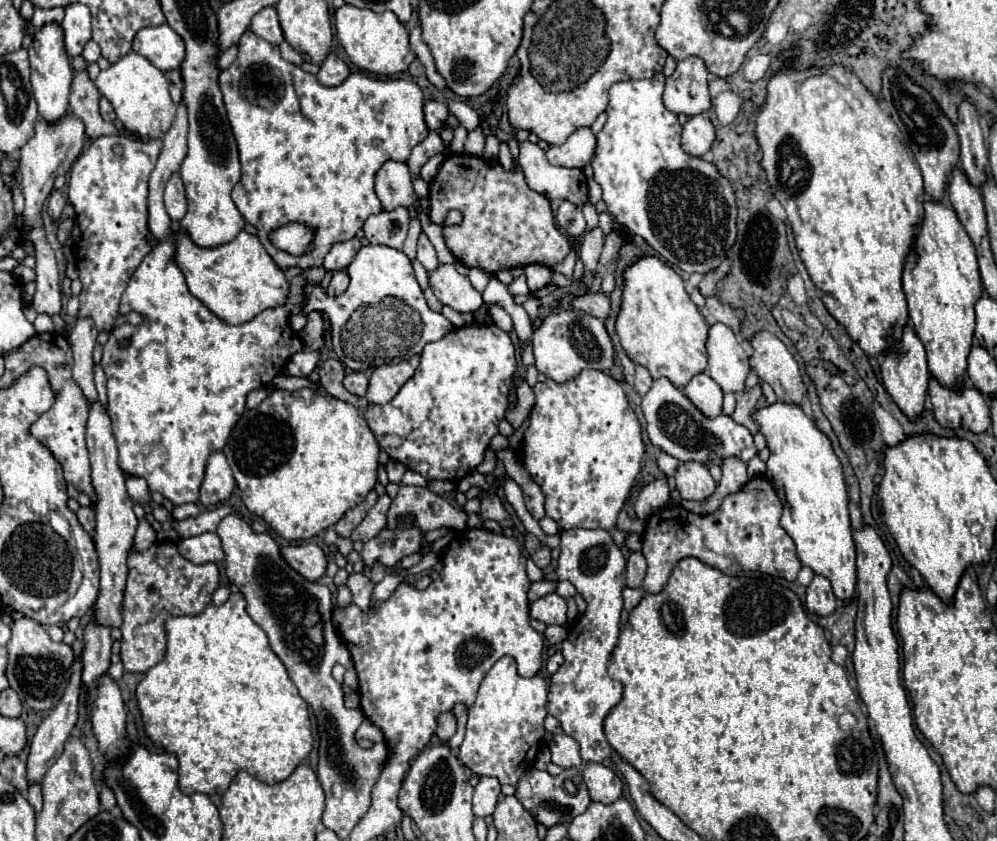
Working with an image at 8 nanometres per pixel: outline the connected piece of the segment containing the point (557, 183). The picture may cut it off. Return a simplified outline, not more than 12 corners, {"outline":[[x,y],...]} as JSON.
{"outline":[[522,141],[518,165],[532,191],[582,207],[582,169],[552,167],[538,143]]}

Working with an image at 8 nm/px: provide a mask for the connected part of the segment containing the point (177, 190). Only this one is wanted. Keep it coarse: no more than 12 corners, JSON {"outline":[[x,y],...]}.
{"outline":[[178,173],[170,177],[164,205],[170,219],[186,215],[186,193]]}

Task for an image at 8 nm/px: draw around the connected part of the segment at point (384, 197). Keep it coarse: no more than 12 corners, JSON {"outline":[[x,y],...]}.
{"outline":[[386,161],[376,195],[386,211],[416,205],[408,163]]}

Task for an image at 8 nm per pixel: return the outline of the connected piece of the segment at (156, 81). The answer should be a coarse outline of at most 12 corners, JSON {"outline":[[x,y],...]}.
{"outline":[[130,51],[94,85],[128,131],[162,137],[168,79]]}

